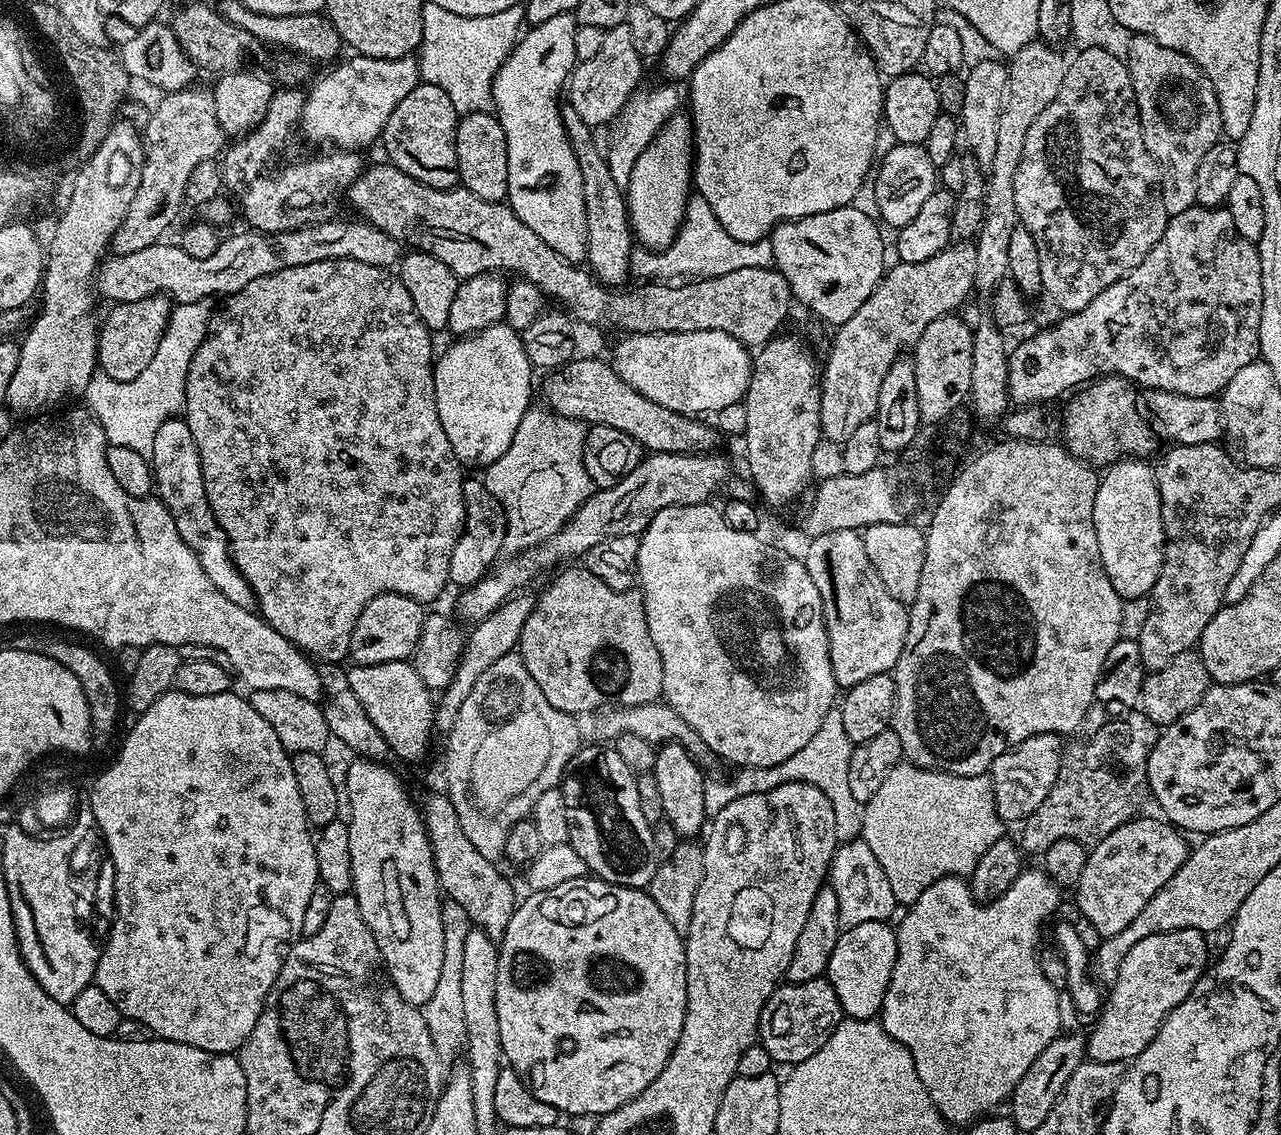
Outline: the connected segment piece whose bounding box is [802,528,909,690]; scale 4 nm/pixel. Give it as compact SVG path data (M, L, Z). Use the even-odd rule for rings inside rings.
M854 528L834 530L811 537L807 543L808 553L803 553L802 559L822 598L830 646L830 666L834 670L837 685L847 690L858 686L858 682L866 682L866 678L874 678L874 674L891 673L902 654L902 646L906 646L909 609L898 602L898 598L891 596L886 586L882 586L882 578L874 574L874 566L870 566L870 558L866 558L863 535Z

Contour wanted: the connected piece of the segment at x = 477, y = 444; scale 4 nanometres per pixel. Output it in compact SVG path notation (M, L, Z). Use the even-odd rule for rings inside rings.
M506 322L491 324L480 332L473 332L453 341L441 356L439 353L432 370L438 418L442 418L442 430L446 430L446 438L450 438L450 446L454 446L454 454L461 465L473 464L477 470L483 470L502 458L502 454L506 454L510 447L510 442L514 442L514 430L518 430L518 422L522 422L533 403L534 369L528 361L521 333Z

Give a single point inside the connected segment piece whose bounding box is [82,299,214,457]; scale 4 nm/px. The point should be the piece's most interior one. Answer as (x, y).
(130, 412)

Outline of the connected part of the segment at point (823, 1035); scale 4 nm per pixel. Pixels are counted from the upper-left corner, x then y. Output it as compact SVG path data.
M828 979L797 984L784 982L762 1006L758 1040L777 1065L795 1066L806 1062L810 1054L818 1054L818 1050L826 1046L826 1038L834 1034L843 1019L845 1014L838 1002L838 994L834 994L834 986Z

